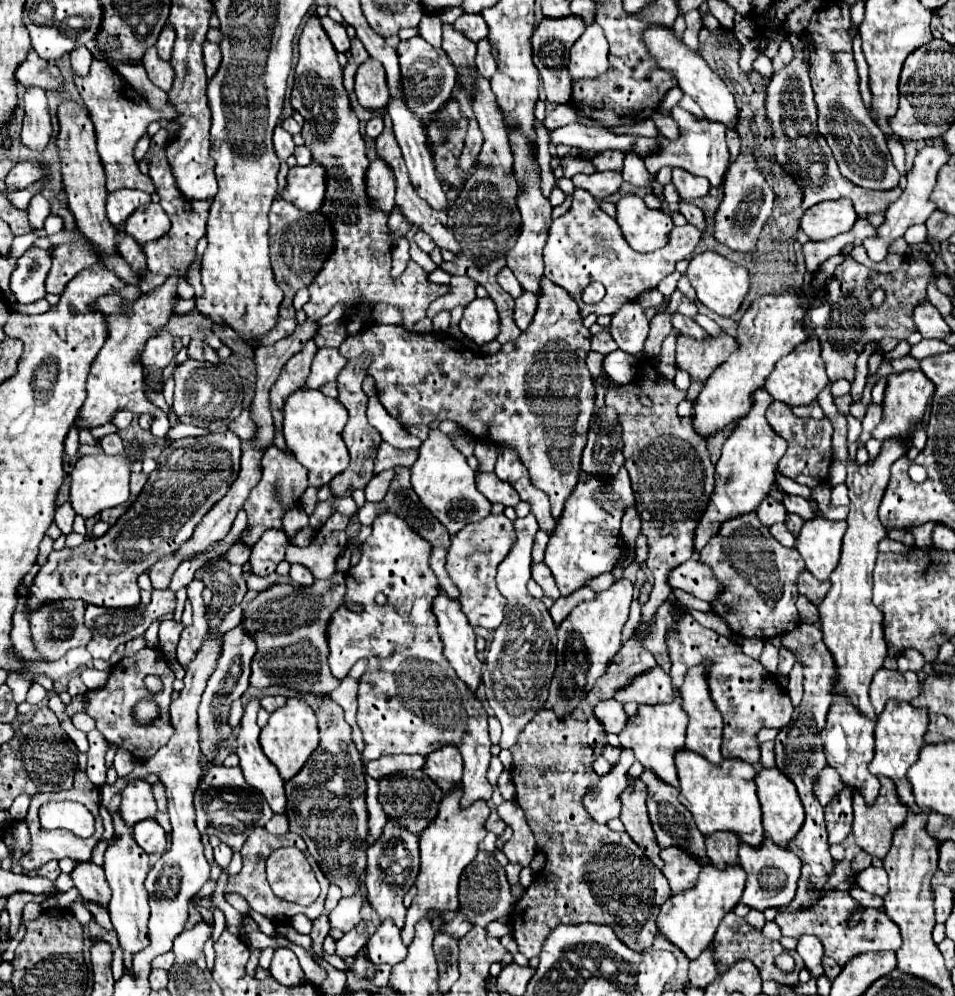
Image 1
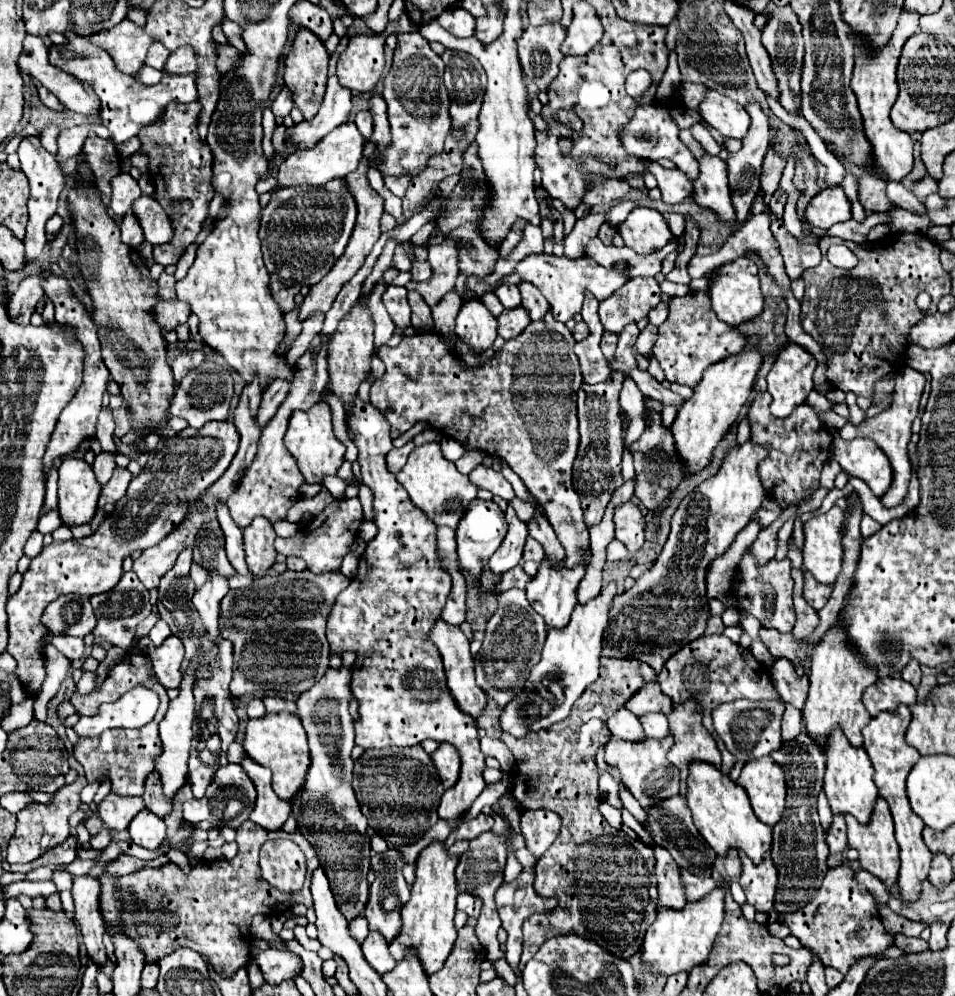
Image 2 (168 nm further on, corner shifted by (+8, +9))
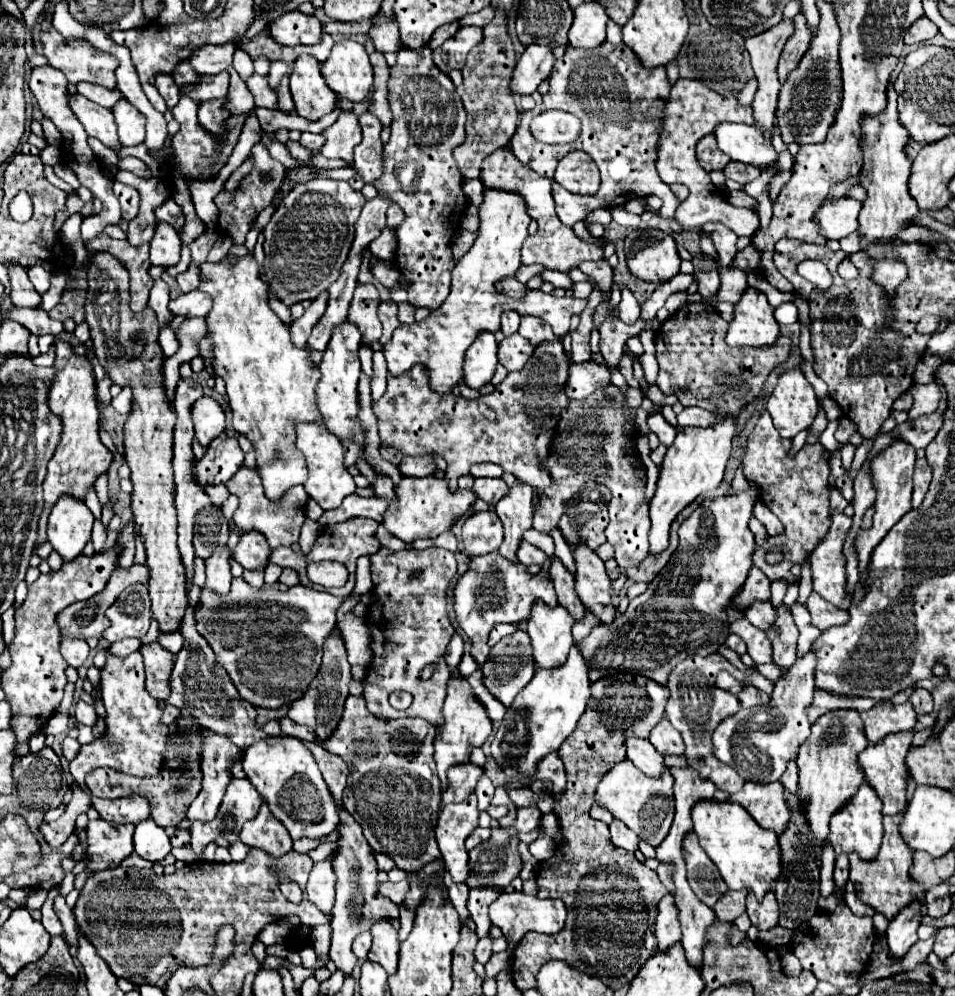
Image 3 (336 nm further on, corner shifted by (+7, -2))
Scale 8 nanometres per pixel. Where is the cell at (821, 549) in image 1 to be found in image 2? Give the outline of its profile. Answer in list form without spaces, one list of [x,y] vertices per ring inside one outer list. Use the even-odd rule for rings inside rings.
[[[838,506],[804,524],[804,566],[818,582],[832,584],[842,570],[842,524],[844,512]]]

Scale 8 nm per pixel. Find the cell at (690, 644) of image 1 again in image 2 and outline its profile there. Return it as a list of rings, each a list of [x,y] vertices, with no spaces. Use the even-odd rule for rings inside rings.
[[[724,634],[696,638],[694,642],[682,646],[682,650],[674,652],[668,658],[666,666],[662,668],[662,672],[658,674],[658,684],[660,684],[662,692],[672,698],[674,704],[678,704],[690,696],[700,702],[700,706],[704,710],[702,722],[704,722],[706,730],[714,736],[718,750],[722,752],[720,770],[724,774],[728,774],[732,770],[736,758],[734,758],[734,754],[730,754],[726,750],[726,746],[722,746],[722,738],[718,738],[714,734],[714,726],[712,726],[712,718],[710,718],[714,706],[724,704],[724,702],[732,702],[738,698],[748,698],[748,700],[774,700],[774,698],[778,698],[778,692],[774,690],[766,668],[752,656],[750,650],[742,648],[740,644],[734,644]]]

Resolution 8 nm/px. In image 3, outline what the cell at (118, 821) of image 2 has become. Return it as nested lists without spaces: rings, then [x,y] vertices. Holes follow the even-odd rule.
[[[103,819],[87,825],[87,869],[101,871],[117,867],[133,853],[133,825],[117,825]]]

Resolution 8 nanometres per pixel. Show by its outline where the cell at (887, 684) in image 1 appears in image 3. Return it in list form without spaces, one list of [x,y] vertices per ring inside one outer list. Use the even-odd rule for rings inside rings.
[[[909,701],[903,705],[881,703],[873,707],[871,711],[861,713],[861,719],[865,723],[865,735],[869,743],[875,745],[885,735],[899,733],[899,731],[911,731],[917,723],[917,713],[913,711]]]

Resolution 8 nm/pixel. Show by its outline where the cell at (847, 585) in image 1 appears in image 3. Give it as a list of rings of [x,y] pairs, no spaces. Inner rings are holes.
[[[837,709],[825,713],[811,727],[809,739],[801,745],[797,755],[799,767],[799,797],[803,799],[803,813],[807,813],[807,825],[813,833],[809,841],[809,855],[815,855],[827,841],[829,819],[857,793],[863,783],[863,773],[857,767],[857,755],[869,745],[863,733],[863,721],[857,711]]]

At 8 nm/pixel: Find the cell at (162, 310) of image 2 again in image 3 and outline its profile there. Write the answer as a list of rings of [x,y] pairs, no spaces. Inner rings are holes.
[[[195,289],[195,291],[183,293],[177,299],[173,299],[169,303],[169,309],[181,317],[207,317],[207,313],[211,311],[211,297]]]

